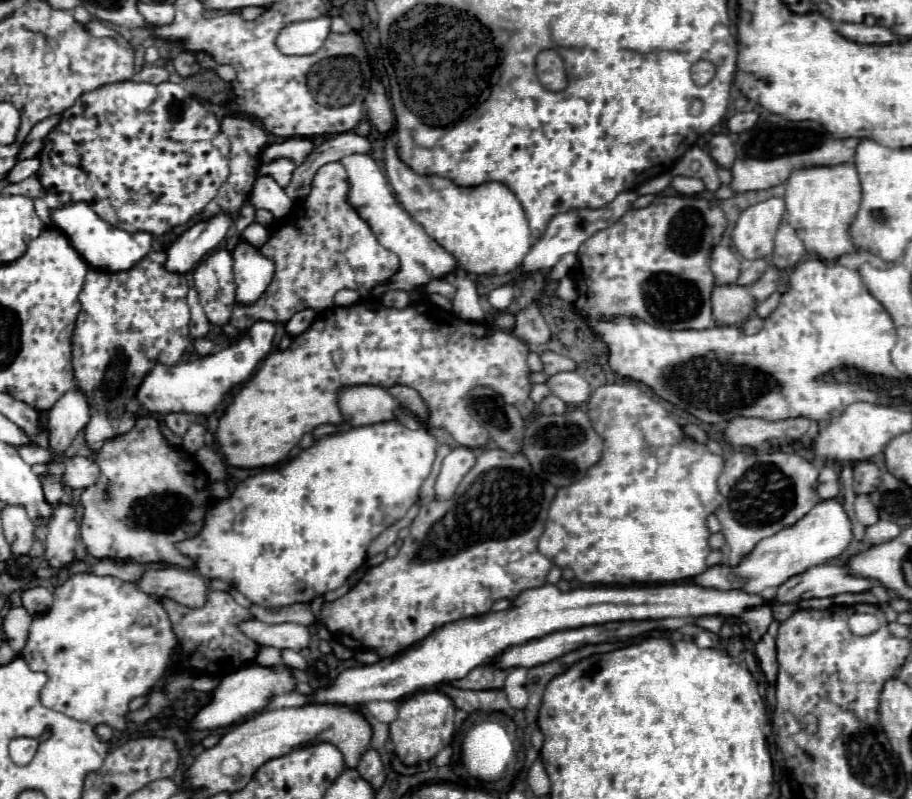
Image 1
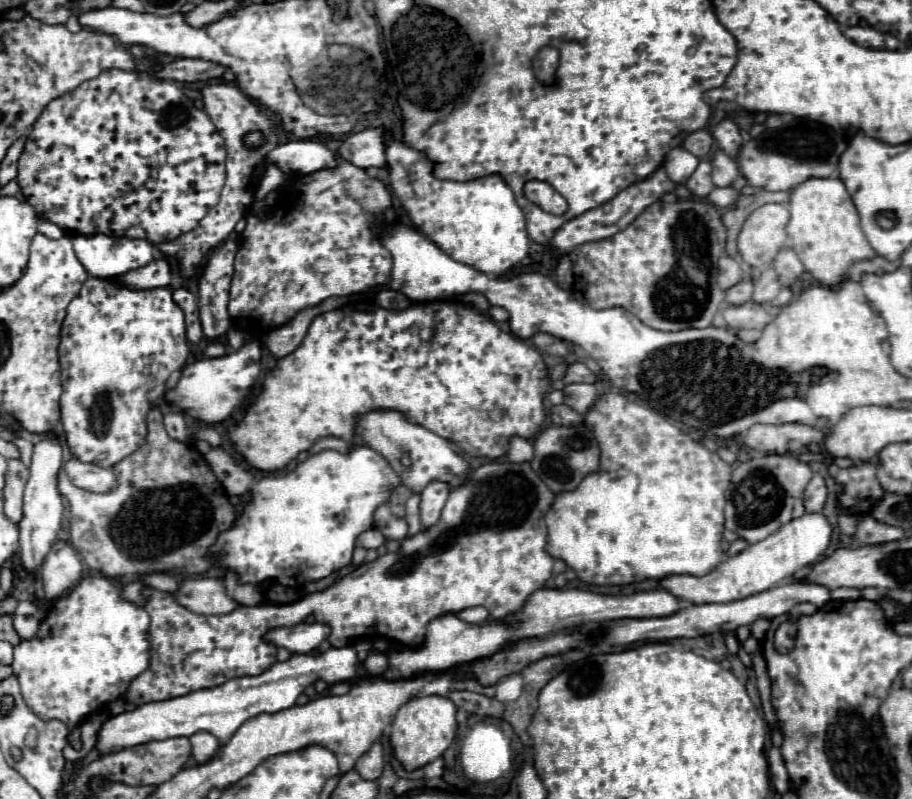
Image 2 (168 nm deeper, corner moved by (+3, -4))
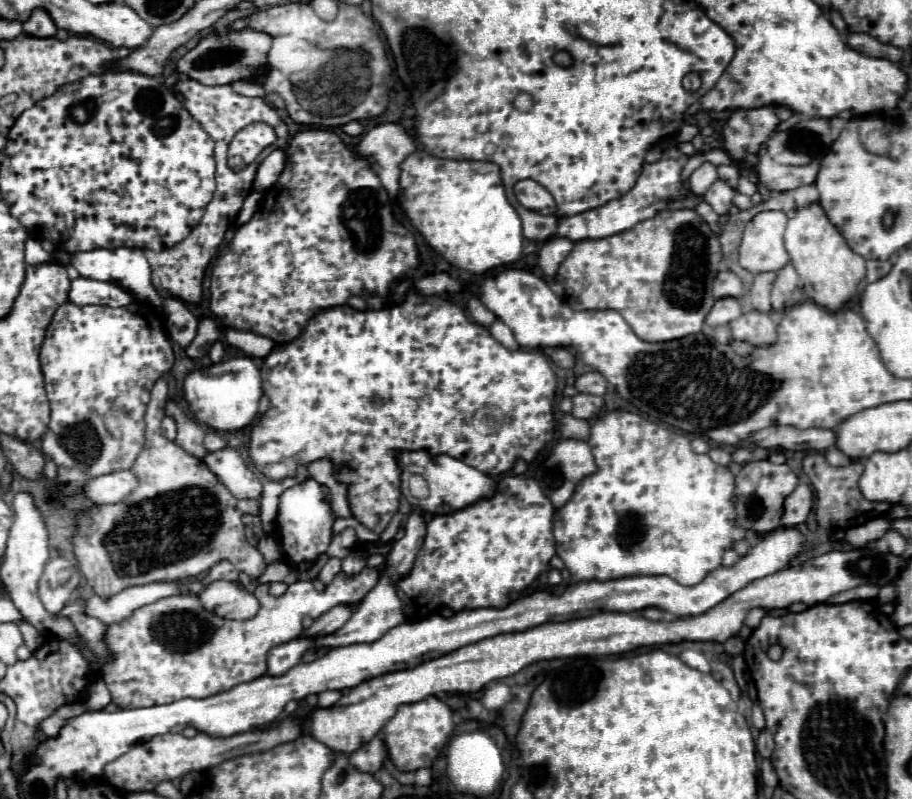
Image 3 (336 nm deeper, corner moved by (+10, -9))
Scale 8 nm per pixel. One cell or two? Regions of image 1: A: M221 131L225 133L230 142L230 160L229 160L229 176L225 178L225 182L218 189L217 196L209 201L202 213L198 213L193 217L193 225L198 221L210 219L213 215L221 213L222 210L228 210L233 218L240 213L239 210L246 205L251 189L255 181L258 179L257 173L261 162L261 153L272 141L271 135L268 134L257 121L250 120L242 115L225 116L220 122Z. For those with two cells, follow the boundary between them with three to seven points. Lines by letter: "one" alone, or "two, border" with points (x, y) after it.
A: one

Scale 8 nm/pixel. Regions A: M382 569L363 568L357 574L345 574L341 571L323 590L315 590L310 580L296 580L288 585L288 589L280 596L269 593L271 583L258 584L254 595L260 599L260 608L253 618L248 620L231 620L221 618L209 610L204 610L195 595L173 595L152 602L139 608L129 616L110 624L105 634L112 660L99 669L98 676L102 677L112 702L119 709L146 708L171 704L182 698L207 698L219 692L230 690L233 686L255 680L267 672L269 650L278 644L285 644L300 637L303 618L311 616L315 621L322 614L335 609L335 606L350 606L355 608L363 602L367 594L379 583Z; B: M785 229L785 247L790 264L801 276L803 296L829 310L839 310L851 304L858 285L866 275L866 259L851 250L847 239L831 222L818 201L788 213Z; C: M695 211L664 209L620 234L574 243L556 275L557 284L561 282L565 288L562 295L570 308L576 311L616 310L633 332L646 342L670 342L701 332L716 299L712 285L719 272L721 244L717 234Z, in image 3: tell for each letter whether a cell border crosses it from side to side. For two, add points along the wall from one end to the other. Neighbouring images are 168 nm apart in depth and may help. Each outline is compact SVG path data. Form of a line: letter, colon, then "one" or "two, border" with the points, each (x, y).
A: one
B: one
C: one

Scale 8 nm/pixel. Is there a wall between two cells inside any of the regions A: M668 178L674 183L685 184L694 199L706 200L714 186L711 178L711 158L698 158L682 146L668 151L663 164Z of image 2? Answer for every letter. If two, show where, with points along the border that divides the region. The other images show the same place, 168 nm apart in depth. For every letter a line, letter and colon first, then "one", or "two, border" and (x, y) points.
A: two, border (701, 158), (693, 171), (685, 183)

